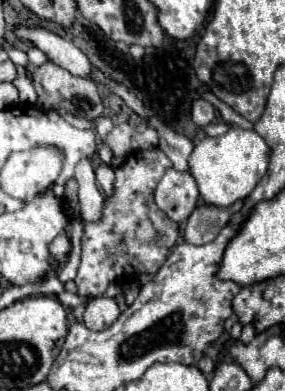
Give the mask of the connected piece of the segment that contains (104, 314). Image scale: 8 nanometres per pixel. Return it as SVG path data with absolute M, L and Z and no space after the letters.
M97 296L87 302L83 318L85 318L85 326L89 330L99 332L101 328L109 328L109 324L113 324L113 320L117 320L119 314L121 314L119 306L113 298Z

